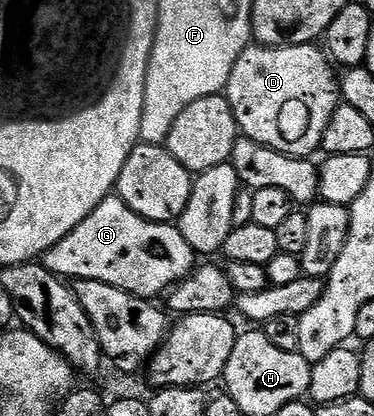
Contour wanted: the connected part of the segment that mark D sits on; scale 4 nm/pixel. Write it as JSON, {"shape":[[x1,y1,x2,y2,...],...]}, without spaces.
{"shape":[[249,44,235,60,231,76,223,91,242,135,275,152,296,158,309,158,312,150,320,147,321,137,339,104,339,82,331,71,331,63,322,47,308,46,258,46]]}

